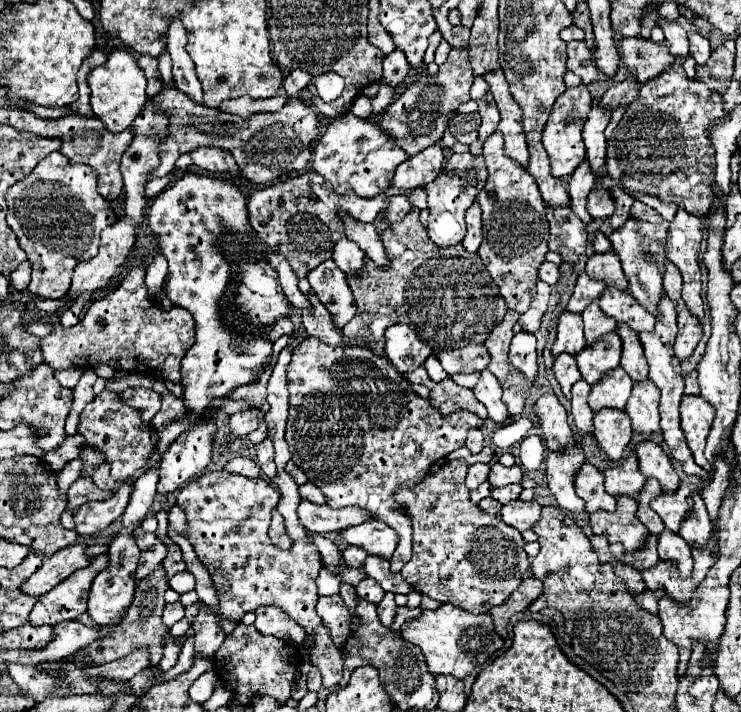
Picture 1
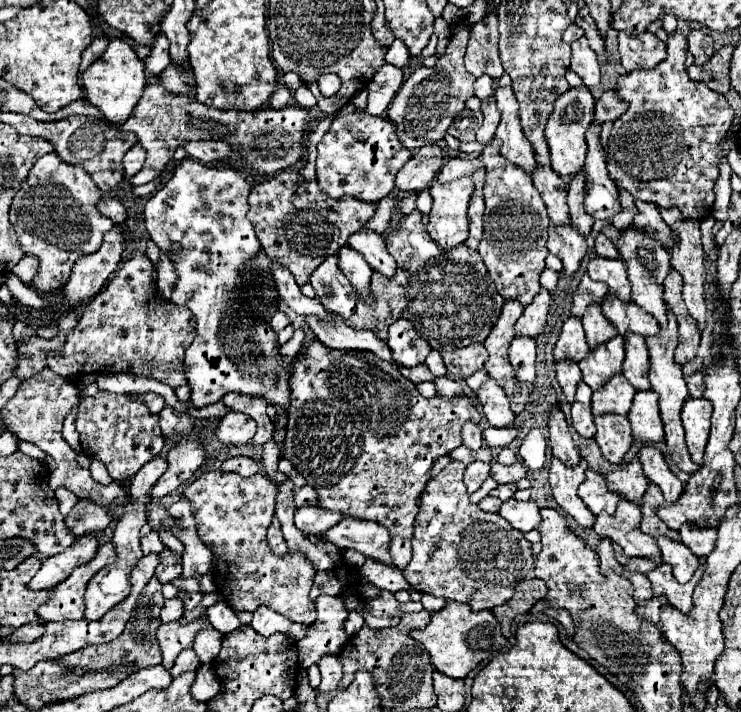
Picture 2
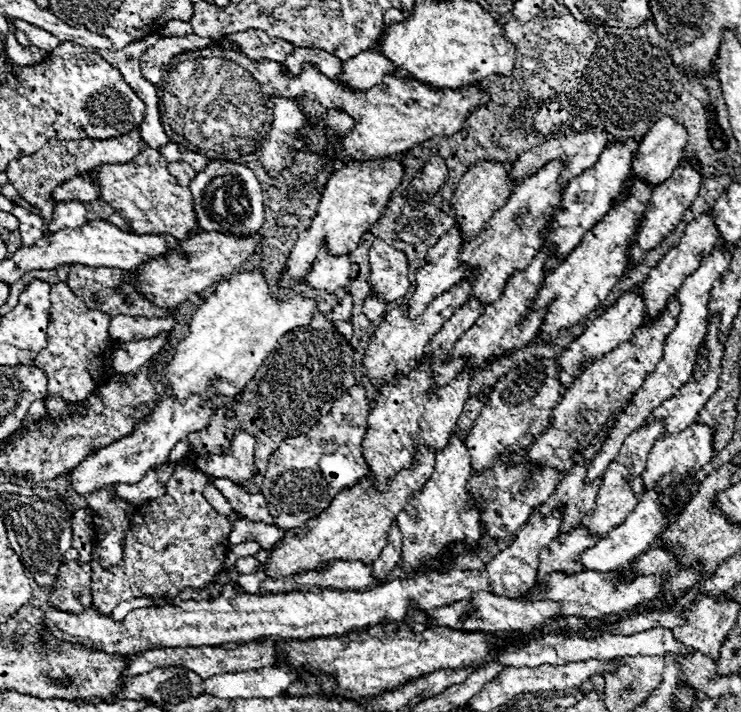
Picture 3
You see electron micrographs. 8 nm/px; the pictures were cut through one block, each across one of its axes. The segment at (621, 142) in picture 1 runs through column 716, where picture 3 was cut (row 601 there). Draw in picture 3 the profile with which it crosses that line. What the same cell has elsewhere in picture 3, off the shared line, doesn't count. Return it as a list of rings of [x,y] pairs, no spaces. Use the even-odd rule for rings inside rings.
[[[177,465],[170,476],[168,494],[164,498],[148,500],[134,508],[130,528],[124,538],[124,562],[104,572],[100,566],[92,566],[92,598],[94,608],[100,614],[110,614],[112,608],[128,598],[138,596],[176,596],[184,588],[200,588],[212,582],[222,570],[222,562],[228,552],[230,520],[219,514],[204,499],[202,491],[206,476],[199,470]]]

